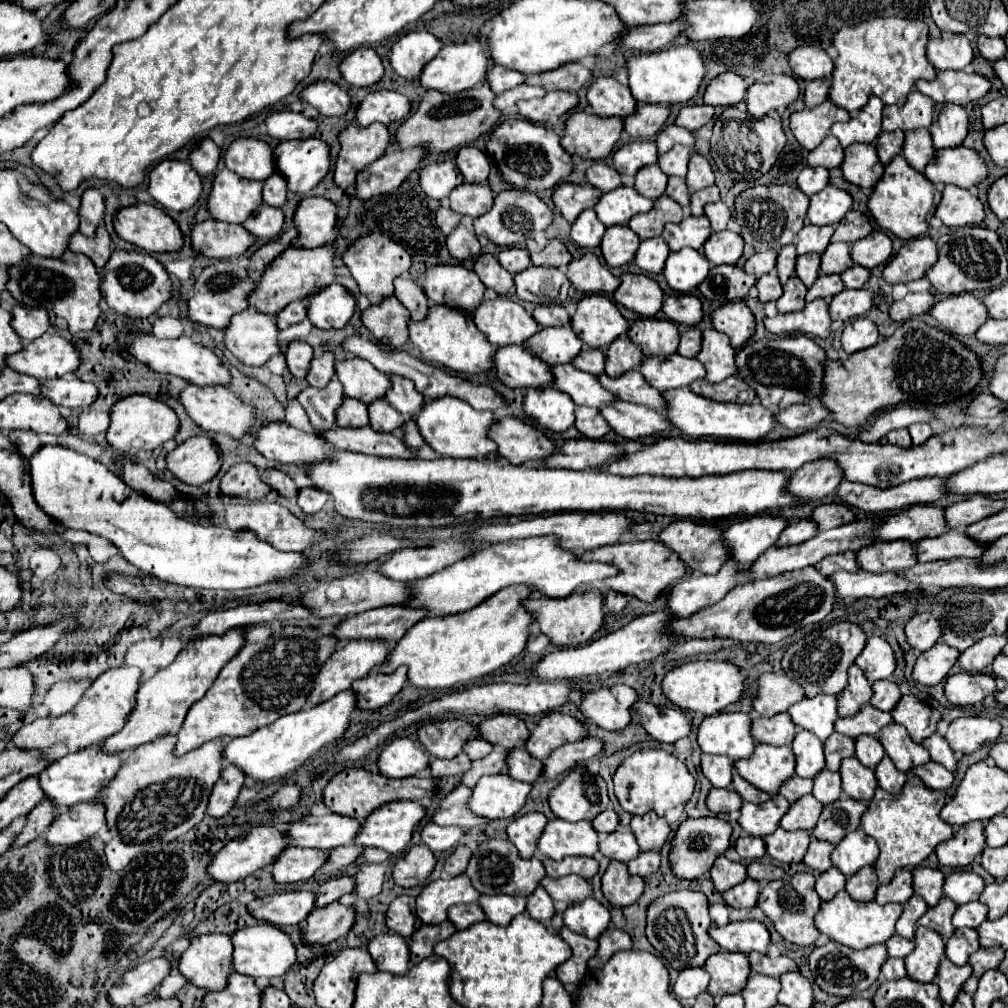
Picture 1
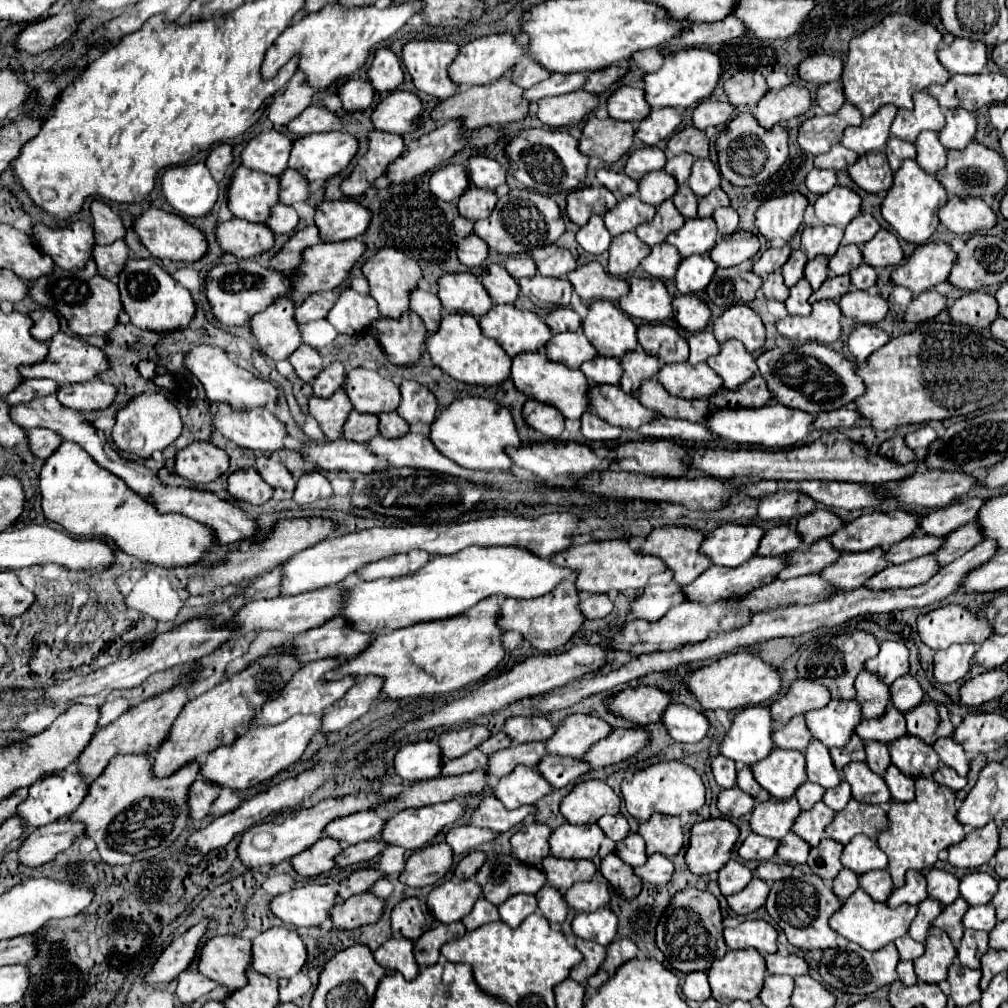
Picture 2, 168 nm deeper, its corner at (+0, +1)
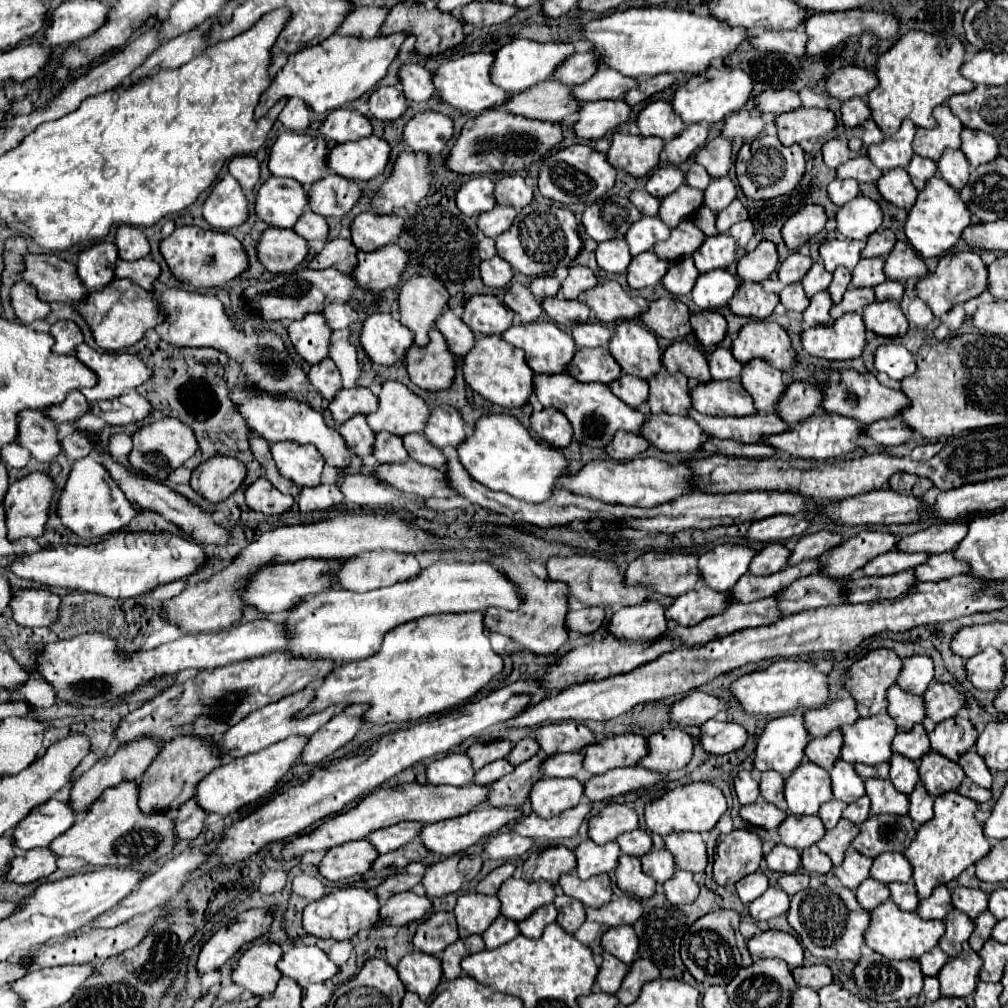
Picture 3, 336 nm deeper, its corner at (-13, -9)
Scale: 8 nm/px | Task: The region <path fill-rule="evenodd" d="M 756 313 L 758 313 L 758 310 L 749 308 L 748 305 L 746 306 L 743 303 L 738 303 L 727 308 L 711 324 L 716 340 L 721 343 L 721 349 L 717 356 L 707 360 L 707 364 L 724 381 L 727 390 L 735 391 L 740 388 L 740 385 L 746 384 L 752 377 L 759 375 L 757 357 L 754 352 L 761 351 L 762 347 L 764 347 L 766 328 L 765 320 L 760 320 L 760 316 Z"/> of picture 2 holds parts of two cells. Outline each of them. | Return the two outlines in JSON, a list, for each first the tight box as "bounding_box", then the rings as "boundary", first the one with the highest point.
[{"bounding_box":[711,303,766,352],"boundary":[[[738,303],[727,308],[711,324],[713,334],[719,343],[739,340],[748,352],[761,351],[766,342],[765,320],[760,320],[758,310]]]},{"bounding_box":[707,340,759,391],"boundary":[[[739,340],[721,343],[720,353],[708,359],[707,364],[724,381],[727,390],[735,391],[740,385],[759,375],[757,357],[748,352]]]}]

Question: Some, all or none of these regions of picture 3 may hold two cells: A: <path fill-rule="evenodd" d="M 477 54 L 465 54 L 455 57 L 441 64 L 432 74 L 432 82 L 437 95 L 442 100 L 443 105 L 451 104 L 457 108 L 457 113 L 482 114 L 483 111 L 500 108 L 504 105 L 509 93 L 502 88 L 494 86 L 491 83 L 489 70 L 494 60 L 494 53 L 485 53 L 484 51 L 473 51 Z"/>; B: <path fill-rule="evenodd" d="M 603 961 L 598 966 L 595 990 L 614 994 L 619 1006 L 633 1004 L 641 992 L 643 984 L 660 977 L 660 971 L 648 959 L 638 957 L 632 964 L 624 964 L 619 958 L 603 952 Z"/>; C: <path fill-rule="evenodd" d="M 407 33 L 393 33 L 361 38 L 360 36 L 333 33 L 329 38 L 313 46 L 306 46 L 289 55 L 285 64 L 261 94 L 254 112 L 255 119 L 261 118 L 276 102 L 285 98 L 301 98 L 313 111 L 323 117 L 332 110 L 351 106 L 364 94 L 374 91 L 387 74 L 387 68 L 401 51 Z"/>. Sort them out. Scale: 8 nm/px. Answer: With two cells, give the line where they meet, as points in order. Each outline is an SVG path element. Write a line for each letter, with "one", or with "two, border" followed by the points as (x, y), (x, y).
A: one
B: two, border (630, 965), (622, 980), (614, 994)
C: one

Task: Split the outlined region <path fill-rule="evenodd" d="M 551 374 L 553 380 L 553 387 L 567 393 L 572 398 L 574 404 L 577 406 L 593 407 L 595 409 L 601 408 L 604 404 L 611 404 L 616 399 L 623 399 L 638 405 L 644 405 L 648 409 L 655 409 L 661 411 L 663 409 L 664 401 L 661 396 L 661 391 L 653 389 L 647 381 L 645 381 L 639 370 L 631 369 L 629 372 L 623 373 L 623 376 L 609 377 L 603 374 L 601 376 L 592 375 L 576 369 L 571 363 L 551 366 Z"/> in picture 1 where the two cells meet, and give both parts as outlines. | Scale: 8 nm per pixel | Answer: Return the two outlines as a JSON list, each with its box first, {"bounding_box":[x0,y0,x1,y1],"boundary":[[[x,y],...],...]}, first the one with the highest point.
[{"bounding_box":[551,363,616,408],"boundary":[[[571,363],[551,366],[553,387],[567,393],[577,406],[601,408],[616,400],[615,394],[604,389],[598,376],[576,369]]]},{"bounding_box":[598,369,664,411],"boundary":[[[631,369],[629,372],[623,373],[623,376],[609,377],[603,374],[598,376],[604,389],[615,394],[617,399],[623,399],[638,405],[644,405],[648,409],[661,411],[664,401],[661,391],[653,389],[647,381],[645,381],[639,370]]]}]

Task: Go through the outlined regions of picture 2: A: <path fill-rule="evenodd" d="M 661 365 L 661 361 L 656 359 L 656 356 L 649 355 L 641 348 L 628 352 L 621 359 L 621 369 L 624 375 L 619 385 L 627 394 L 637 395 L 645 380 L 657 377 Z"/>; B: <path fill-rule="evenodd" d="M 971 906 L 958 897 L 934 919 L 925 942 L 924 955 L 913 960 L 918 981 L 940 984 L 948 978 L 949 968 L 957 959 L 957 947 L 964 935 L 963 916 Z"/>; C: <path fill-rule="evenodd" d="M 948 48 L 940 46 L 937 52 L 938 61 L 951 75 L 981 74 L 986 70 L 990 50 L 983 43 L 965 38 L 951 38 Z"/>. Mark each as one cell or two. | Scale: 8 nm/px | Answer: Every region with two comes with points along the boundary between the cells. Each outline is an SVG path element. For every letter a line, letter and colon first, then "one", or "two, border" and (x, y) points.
A: one
B: two, border (933, 927), (941, 928), (955, 944)
C: one

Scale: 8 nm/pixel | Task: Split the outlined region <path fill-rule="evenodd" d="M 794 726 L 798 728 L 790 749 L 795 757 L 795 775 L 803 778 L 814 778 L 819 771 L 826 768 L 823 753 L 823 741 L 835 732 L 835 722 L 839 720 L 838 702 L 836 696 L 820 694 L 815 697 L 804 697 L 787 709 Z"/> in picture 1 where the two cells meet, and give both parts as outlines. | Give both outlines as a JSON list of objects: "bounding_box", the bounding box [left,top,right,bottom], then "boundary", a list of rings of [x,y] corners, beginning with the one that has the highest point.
[{"bounding_box":[787,694,839,741],"boundary":[[[820,694],[804,697],[787,709],[794,726],[812,732],[820,741],[827,741],[835,732],[835,722],[839,720],[836,696]]]},{"bounding_box":[790,729,826,778],"boundary":[[[798,729],[790,749],[795,757],[795,775],[814,778],[819,771],[826,768],[823,742],[812,732]]]}]

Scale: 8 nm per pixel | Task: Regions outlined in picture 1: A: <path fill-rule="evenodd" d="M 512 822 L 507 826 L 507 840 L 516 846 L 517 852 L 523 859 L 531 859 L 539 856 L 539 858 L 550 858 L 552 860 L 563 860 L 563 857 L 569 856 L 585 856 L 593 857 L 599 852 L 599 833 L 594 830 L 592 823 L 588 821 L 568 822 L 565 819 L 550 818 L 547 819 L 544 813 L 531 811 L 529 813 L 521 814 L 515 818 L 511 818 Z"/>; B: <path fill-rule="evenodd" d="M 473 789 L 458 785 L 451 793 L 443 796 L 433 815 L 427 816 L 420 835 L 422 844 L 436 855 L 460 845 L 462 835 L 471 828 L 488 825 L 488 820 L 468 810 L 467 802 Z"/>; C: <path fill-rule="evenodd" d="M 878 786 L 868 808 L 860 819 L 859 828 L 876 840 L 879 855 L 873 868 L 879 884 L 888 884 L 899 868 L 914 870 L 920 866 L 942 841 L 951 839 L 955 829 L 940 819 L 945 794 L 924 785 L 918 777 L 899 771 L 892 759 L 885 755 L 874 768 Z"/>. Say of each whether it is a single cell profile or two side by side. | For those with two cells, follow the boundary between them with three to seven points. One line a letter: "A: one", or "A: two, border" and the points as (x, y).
A: two, border (548, 819), (536, 841), (537, 855)
B: two, border (426, 822), (459, 826), (467, 831)
C: two, border (909, 775), (898, 792), (889, 792), (879, 786)

